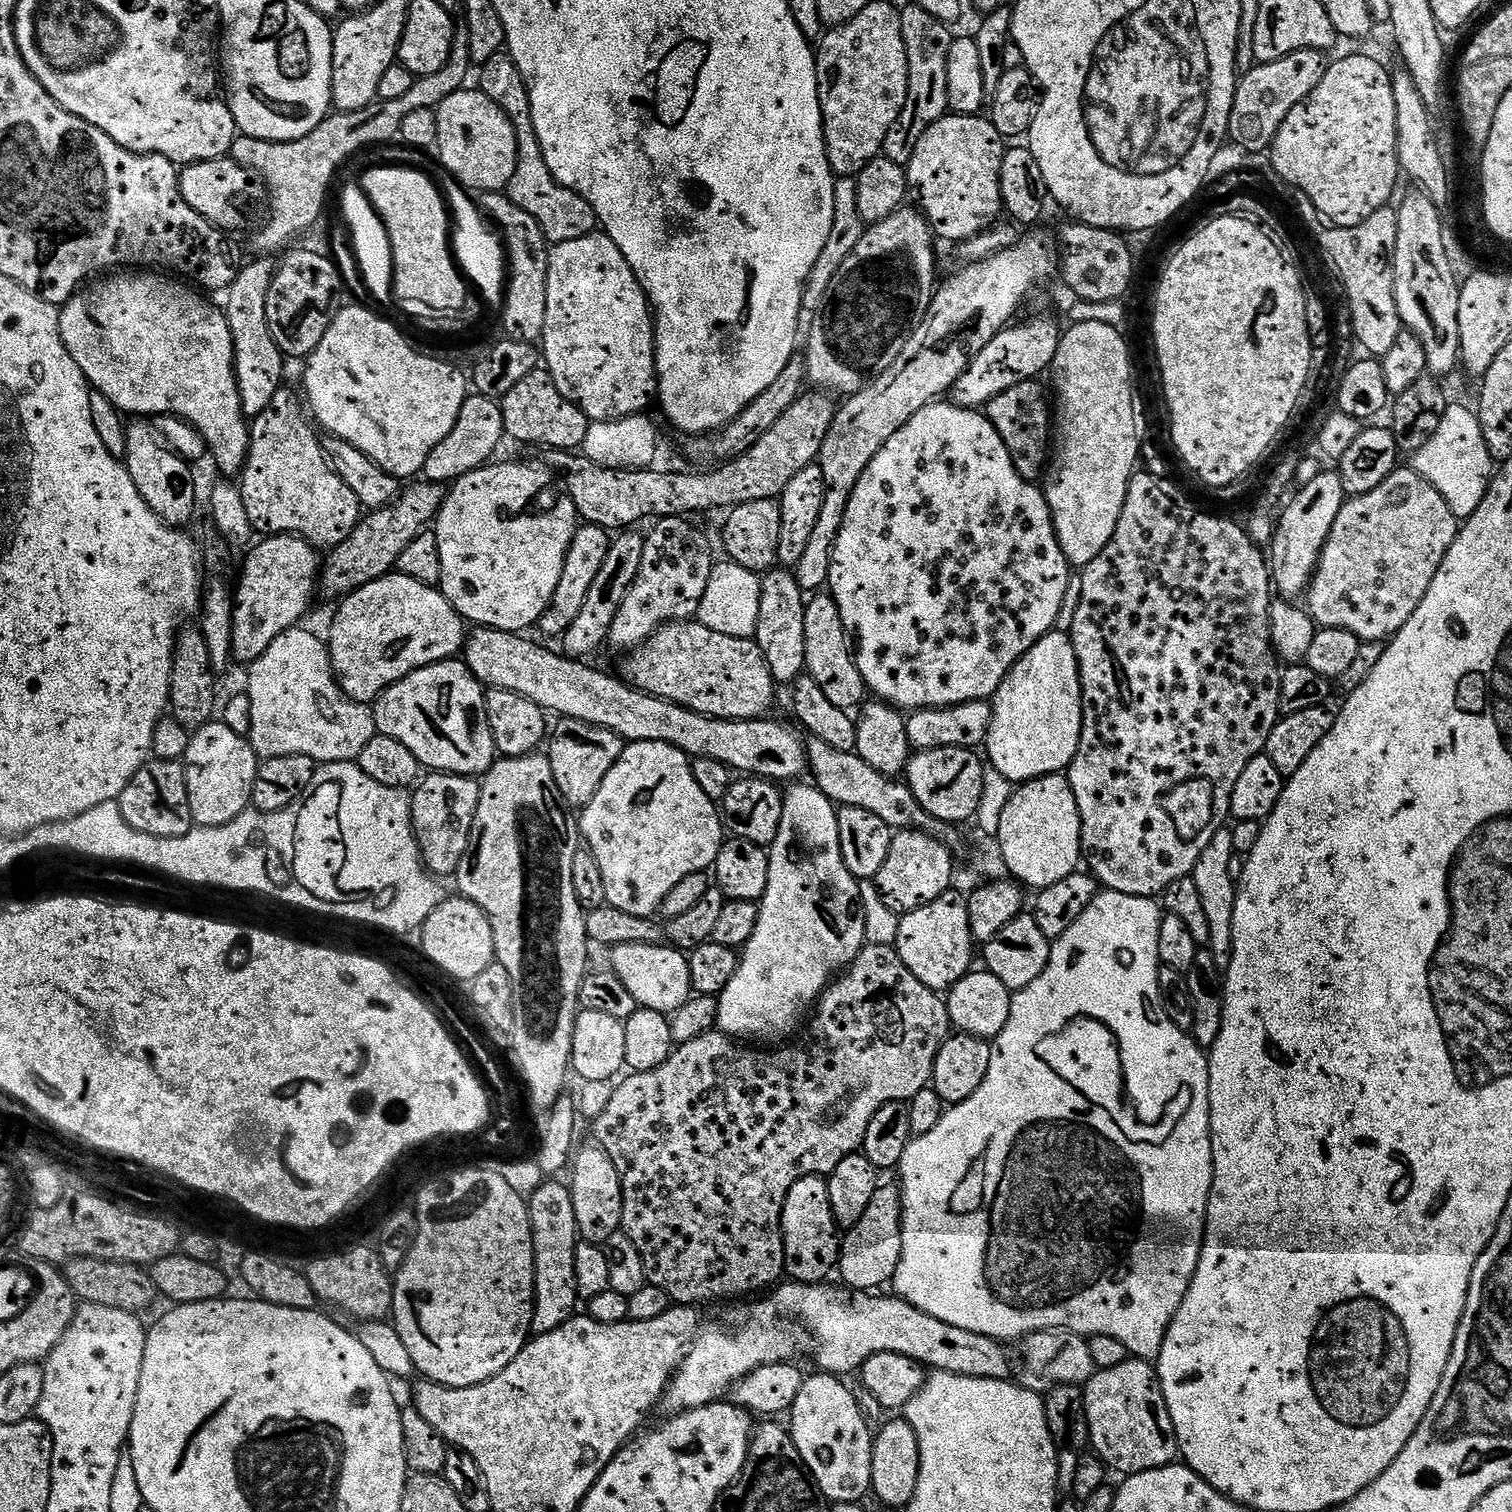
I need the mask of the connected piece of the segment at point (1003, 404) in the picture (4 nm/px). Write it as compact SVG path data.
M1031 379L1025 380L1023 384L1016 384L1011 392L995 403L997 406L990 418L1017 473L1029 482L1041 479L1046 468L1046 457L1050 452L1050 404L1049 401L1048 404L1044 401L1044 392L1036 383L1035 379Z

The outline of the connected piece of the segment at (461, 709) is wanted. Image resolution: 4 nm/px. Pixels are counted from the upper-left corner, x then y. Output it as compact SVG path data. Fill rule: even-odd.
M441 658L435 664L413 668L407 676L389 684L374 701L379 735L402 742L421 765L440 774L476 778L488 771L497 755L489 729L472 729L470 712L483 709L485 687L460 658Z

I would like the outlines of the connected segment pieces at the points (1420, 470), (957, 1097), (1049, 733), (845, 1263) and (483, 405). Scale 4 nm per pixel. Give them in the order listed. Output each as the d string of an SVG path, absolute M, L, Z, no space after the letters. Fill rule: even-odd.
M1456 402L1449 403L1448 409L1440 420L1438 430L1430 440L1419 445L1416 452L1414 471L1446 498L1446 506L1463 522L1482 506L1482 498L1486 498L1488 486L1494 475L1494 457L1489 448L1489 439L1484 435L1484 424L1481 417L1470 409L1463 408Z
M987 970L969 971L961 975L952 985L946 996L948 1017L953 1025L956 1024L964 1032L972 1036L949 1035L940 1047L934 1065L934 1091L944 1102L959 1102L964 1100L986 1078L986 1070L990 1070L990 1058L993 1045L989 1043L999 1036L1006 1022L1010 1018L1010 1006L1014 993L1001 982L993 972ZM988 1039L988 1044L984 1040Z
M1053 630L1044 635L1042 639L1036 641L1025 651L1024 655L1016 661L1015 667L1008 673L1003 684L998 689L998 697L1000 696L1001 704L994 708L994 716L1000 720L996 720L986 728L986 745L988 744L988 760L1005 776L1008 780L1016 780L1015 782L1027 782L1035 780L1037 776L1051 775L1061 773L1067 769L1072 763L1072 759L1076 756L1076 751L1080 745L1080 731L1084 728L1084 706L1082 703L1082 689L1080 687L1080 665L1076 662L1076 651L1072 645L1069 633L1067 631Z
M881 1187L872 1196L868 1208L858 1221L860 1236L848 1236L841 1241L838 1250L837 1269L843 1282L852 1288L876 1288L893 1279L902 1250L900 1221L902 1210L900 1196L895 1187Z
M469 395L464 401L462 410L458 414L458 420L454 422L454 428L442 442L430 454L427 463L424 464L423 475L432 480L448 480L454 482L459 476L479 468L485 463L489 452L495 450L500 444L500 439L505 439L504 410L499 403L496 404L488 396Z

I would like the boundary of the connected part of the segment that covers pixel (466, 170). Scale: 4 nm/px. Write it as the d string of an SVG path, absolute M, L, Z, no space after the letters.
M453 90L437 105L435 109L437 120L437 136L434 145L435 151L440 151L440 160L448 172L453 172L455 179L465 189L478 191L490 191L503 193L512 175L516 170L516 129L512 127L512 121L491 100L485 92L473 90L473 92L459 92Z

